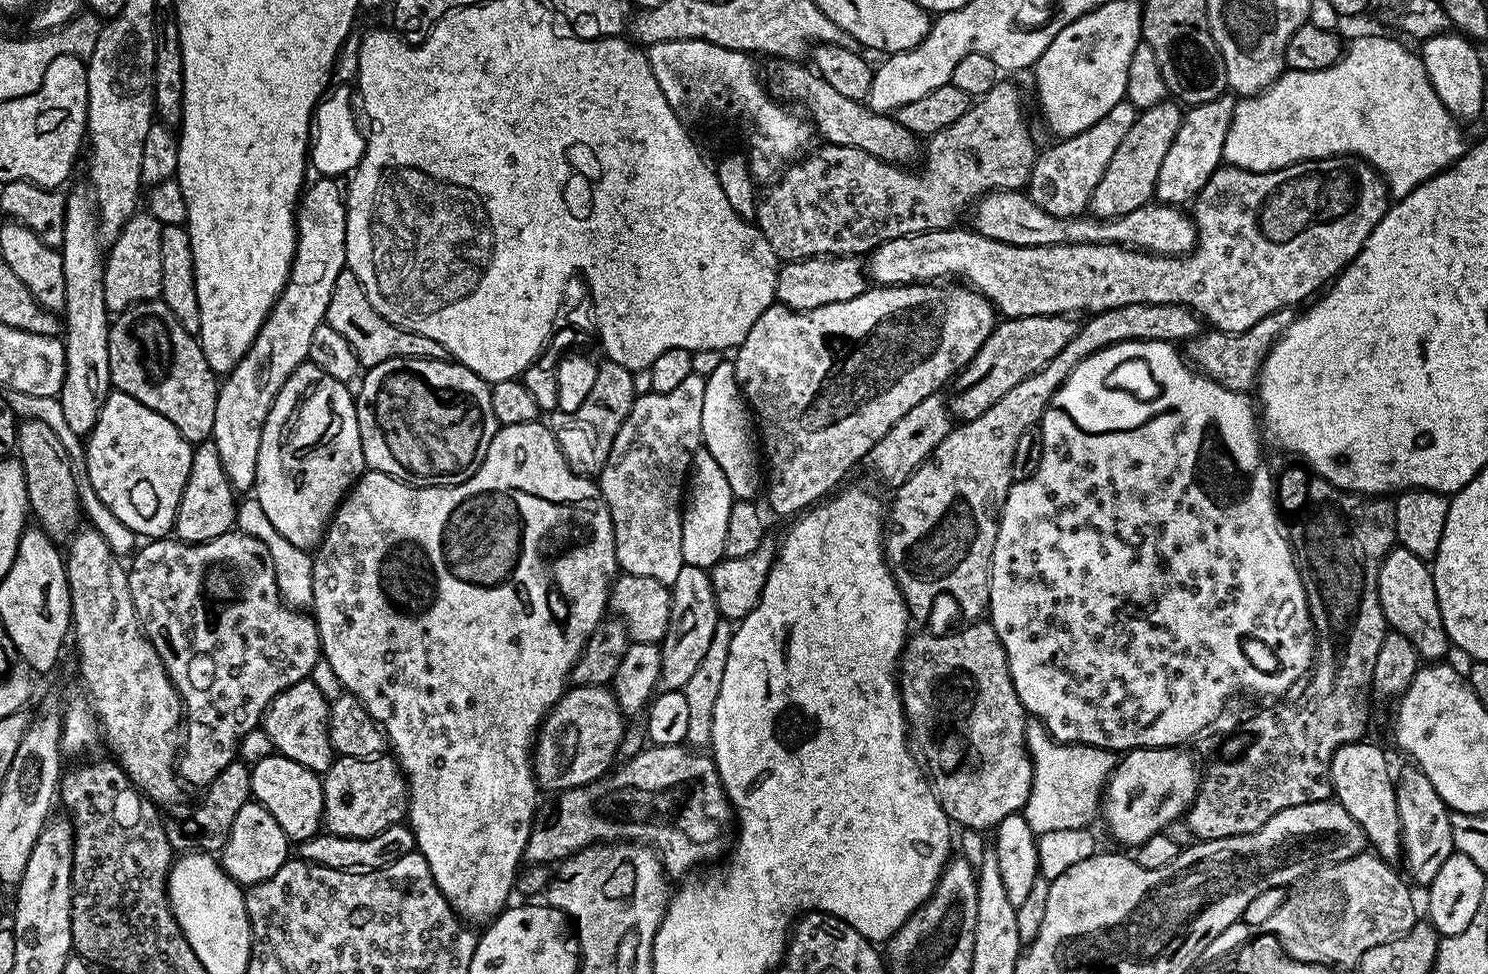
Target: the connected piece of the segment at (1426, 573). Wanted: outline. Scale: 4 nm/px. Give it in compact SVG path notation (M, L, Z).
M1395 547L1387 558L1380 562L1378 574L1378 598L1382 602L1384 616L1389 629L1401 632L1410 638L1416 648L1416 655L1424 662L1440 662L1450 649L1450 641L1442 626L1442 614L1438 610L1438 594L1434 590L1432 569L1418 554Z

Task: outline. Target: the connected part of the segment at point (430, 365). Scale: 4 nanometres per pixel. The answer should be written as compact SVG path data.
M390 358L363 373L360 380L360 391L355 393L354 399L365 465L371 471L392 476L395 480L400 480L404 484L412 484L416 488L451 488L454 484L466 482L466 478L470 478L482 466L482 462L486 458L486 450L490 450L490 442L498 427L494 418L494 409L490 407L490 385L488 381L471 372L466 365L455 363L451 359Z

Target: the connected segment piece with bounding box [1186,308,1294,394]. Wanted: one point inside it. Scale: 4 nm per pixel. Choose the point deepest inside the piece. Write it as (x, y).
(1234, 358)

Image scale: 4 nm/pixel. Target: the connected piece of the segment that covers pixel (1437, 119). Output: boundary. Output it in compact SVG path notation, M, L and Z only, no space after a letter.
M1360 36L1343 49L1336 63L1322 70L1286 70L1264 92L1236 101L1234 118L1226 132L1225 165L1251 172L1273 172L1303 160L1328 156L1359 156L1384 178L1389 193L1399 198L1422 182L1452 167L1466 151L1461 121L1438 98L1415 51L1388 36Z

